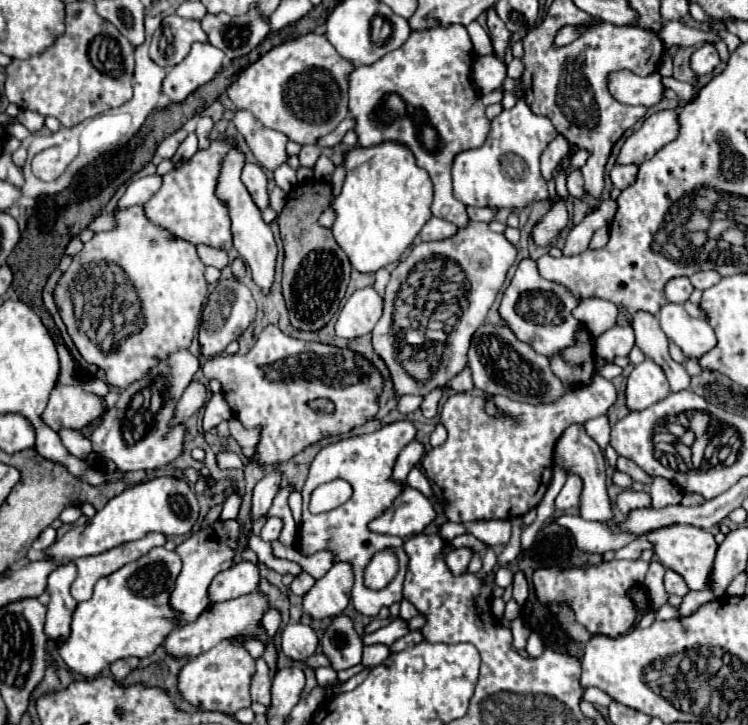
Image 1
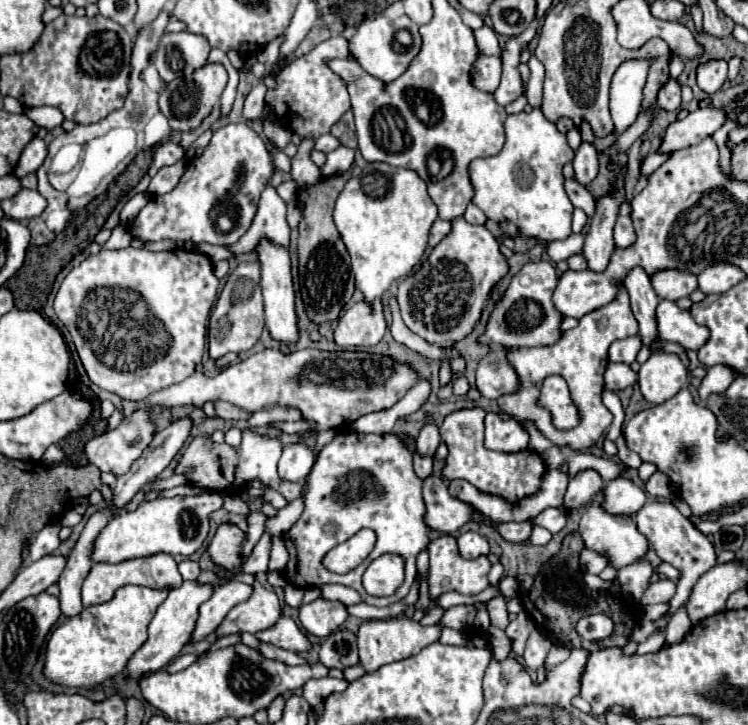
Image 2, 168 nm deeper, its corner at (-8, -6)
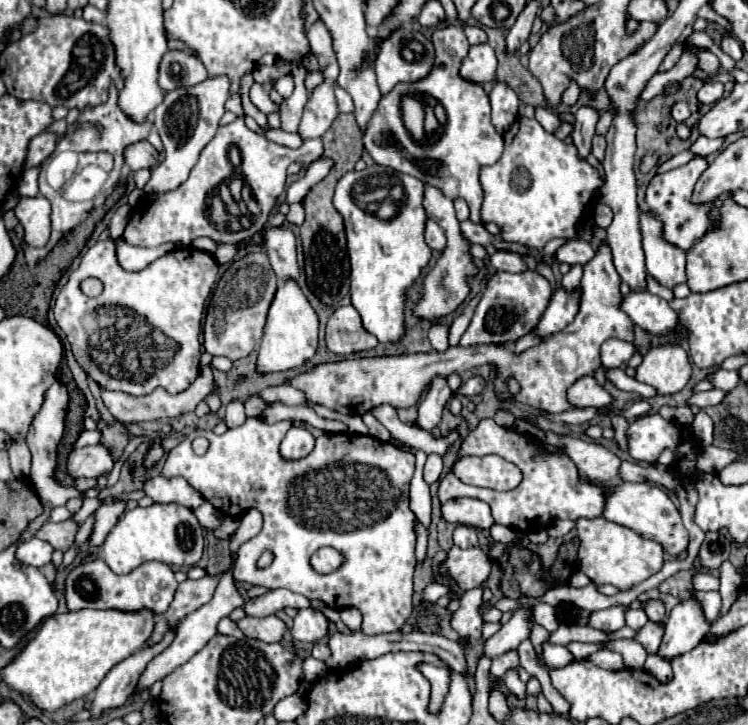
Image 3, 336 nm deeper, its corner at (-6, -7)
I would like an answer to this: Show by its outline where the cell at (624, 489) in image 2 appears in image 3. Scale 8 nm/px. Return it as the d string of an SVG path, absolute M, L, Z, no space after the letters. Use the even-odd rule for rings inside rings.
M493 418L481 420L475 430L467 434L467 438L461 442L461 448L457 450L457 458L461 456L485 456L485 454L497 454L523 472L523 480L517 488L499 492L491 488L475 488L469 484L461 484L459 478L453 472L447 472L439 480L439 502L445 504L453 498L479 498L491 506L495 524L507 526L517 532L533 532L541 530L553 524L553 520L579 520L579 518L597 518L601 516L601 488L593 488L589 482L581 482L577 476L577 468L571 466L573 460L567 460L563 454L549 454L543 450L541 444L533 442L529 436L515 432L513 428L503 428L495 424Z

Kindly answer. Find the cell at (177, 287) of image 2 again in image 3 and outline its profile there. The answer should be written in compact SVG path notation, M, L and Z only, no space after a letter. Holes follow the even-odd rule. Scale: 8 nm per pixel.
M107 238L93 244L81 258L79 268L71 272L69 282L55 300L53 308L55 320L59 328L65 332L81 368L101 388L119 390L131 396L147 396L157 386L163 386L169 394L181 394L199 376L201 320L215 280L217 280L215 256L197 248L173 250L157 258L141 272L127 272L119 266L115 258L113 240ZM89 276L97 276L105 284L103 292L97 298L87 298L79 288L79 282Z

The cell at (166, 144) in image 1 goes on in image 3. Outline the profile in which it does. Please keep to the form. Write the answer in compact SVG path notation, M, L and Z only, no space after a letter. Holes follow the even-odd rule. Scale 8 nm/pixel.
M141 140L141 142L129 144L125 148L123 156L125 156L125 164L131 170L139 170L139 168L151 168L153 164L157 164L159 154L147 140Z

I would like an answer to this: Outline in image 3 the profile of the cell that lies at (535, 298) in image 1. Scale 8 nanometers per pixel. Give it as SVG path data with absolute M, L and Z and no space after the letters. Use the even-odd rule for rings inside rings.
M527 270L521 274L511 272L495 272L487 288L475 308L475 316L467 328L467 332L461 336L461 346L475 346L475 344L505 344L505 342L517 342L521 336L529 334L537 320L541 318L543 310L547 308L551 298L551 286L549 282L535 270Z

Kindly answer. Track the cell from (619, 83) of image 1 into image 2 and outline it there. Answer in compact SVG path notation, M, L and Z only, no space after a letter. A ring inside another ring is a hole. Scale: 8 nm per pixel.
M669 79L661 89L657 97L657 105L665 111L677 111L681 107L681 89L675 79Z

